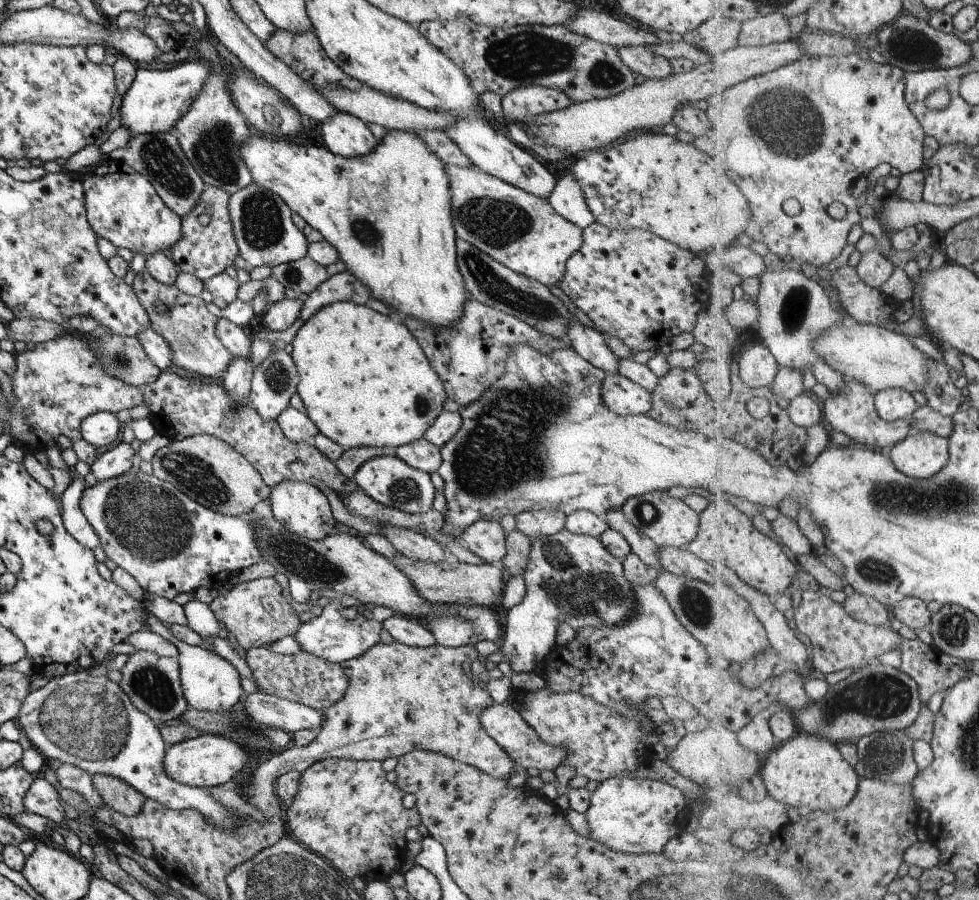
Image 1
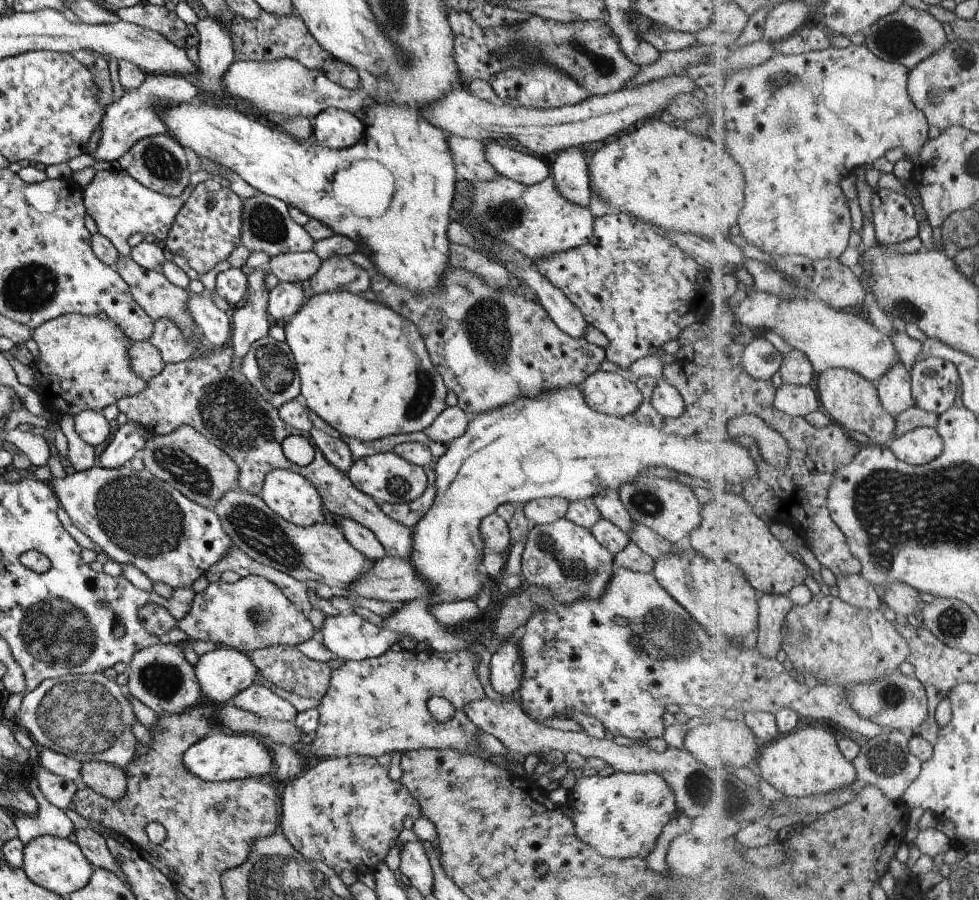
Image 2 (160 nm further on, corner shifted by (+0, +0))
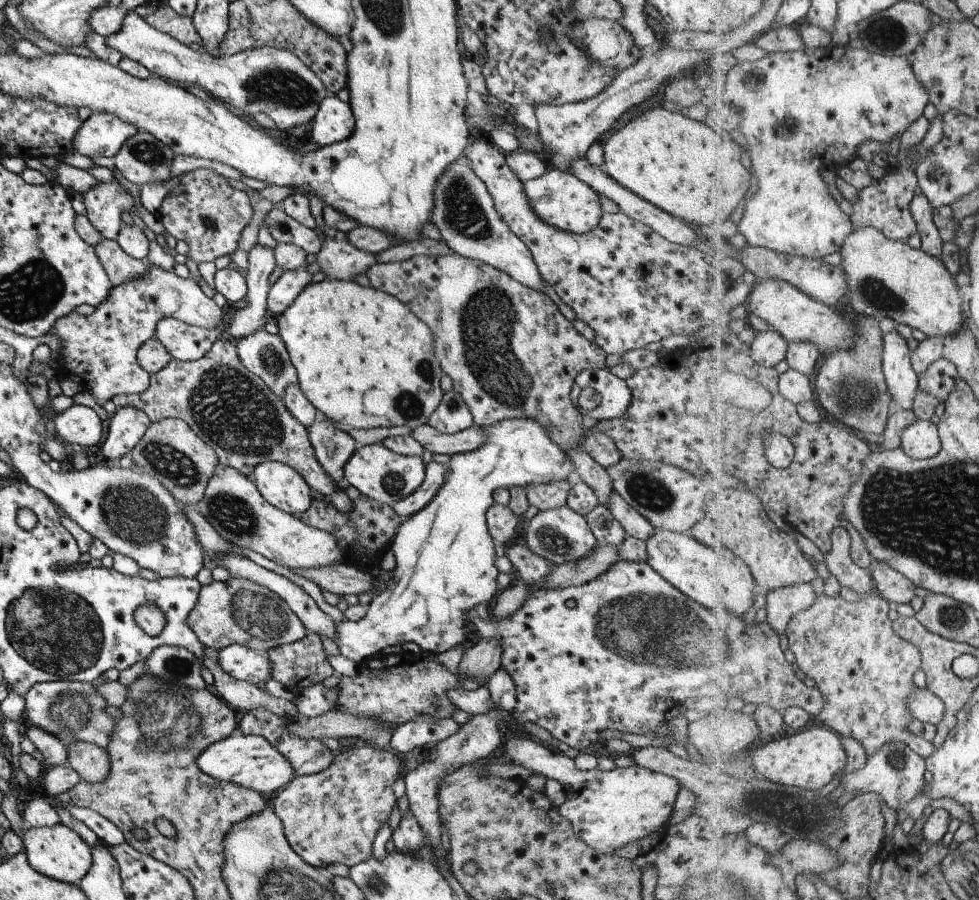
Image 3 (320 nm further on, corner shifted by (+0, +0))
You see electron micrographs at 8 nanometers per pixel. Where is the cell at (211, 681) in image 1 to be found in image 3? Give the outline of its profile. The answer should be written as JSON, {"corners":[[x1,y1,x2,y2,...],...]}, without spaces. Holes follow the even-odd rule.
{"corners":[[233,643,218,650,217,654,220,669,234,679,254,685,265,683,271,677,272,666,264,653,258,654,246,646]]}

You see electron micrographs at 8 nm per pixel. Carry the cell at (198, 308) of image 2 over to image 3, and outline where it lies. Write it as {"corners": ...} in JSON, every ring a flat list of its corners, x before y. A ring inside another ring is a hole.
{"corners":[[149,264,146,273,141,276,112,286,106,301,100,302,91,314,85,316,73,311,54,322,48,335,57,335,61,340,61,349,56,351,59,364,55,370,56,380,59,382,61,379,69,379,78,382,79,386,82,386,82,391,89,392,93,400,97,398,96,404,99,406,118,394,139,394,148,388,150,375,137,364,136,352,141,344,154,337,158,320,173,317,188,325,210,329,216,327,219,321,223,321,224,313,226,309,217,307,213,299,207,298,191,276,181,278,173,271]]}

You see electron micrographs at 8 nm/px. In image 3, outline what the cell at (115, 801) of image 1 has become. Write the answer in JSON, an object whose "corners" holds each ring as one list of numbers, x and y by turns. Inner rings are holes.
{"corners":[[75,741,66,748,66,762,81,778,90,783,104,781,110,762,105,749,95,743]]}

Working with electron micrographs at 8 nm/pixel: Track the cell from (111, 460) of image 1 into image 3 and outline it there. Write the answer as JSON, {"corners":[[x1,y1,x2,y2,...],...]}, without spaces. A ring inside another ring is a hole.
{"corners":[[125,405,115,409,108,418,107,436,101,444,101,454,110,463,116,463,137,444,150,420,141,410]]}

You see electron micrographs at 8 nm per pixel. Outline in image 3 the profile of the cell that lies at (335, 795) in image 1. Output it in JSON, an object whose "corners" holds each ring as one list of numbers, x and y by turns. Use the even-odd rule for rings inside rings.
{"corners":[[358,743,350,750,332,755,330,765,321,772,297,775,273,798,275,816,282,824,283,834,291,850,303,862,316,869,328,864,345,864,350,867,372,856,372,842,377,829,387,822,391,808,396,805,391,784,399,776,401,756,386,747,379,749,371,743]]}

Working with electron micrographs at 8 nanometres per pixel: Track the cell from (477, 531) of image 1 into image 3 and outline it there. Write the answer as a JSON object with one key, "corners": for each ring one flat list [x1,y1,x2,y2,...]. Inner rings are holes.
{"corners":[[491,503,491,506,484,514,488,533,491,535,493,543,501,547,515,532,517,526,516,514,510,511,508,505]]}

